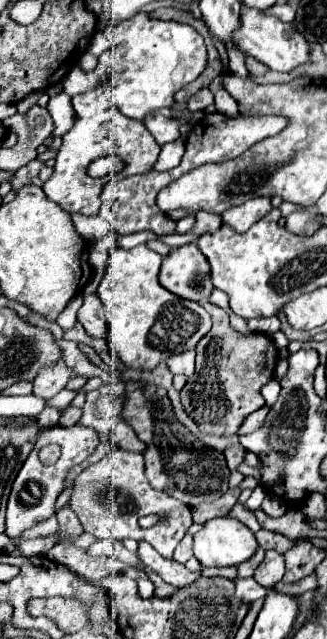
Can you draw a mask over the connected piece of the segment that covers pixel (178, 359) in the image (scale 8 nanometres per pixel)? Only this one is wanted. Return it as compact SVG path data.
M186 351L186 353L178 353L174 357L170 357L166 363L168 363L168 369L176 375L176 373L182 373L182 375L192 375L194 373L194 357L196 353L194 351Z

